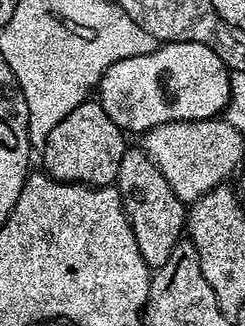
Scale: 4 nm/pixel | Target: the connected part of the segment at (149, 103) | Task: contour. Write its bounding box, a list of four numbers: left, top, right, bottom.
[95,42,229,134]

